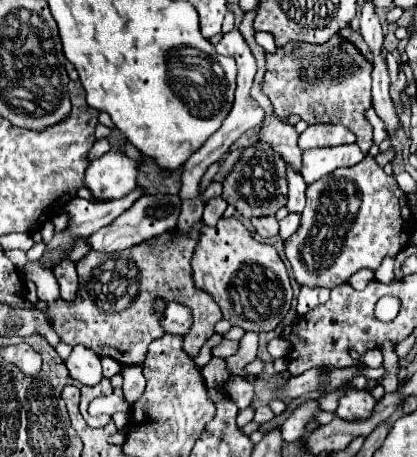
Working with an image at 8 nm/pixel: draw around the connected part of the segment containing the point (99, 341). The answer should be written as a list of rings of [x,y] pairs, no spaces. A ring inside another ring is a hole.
[[[199,223],[193,225],[191,235],[183,235],[175,229],[167,235],[161,235],[159,239],[149,239],[147,243],[139,243],[139,247],[131,247],[127,251],[89,251],[81,261],[77,261],[77,299],[57,299],[49,303],[51,315],[65,319],[65,341],[69,345],[85,345],[99,355],[113,357],[123,365],[141,365],[149,343],[163,335],[163,329],[159,327],[159,315],[153,313],[155,297],[163,297],[167,303],[179,301],[193,309],[193,327],[187,335],[183,335],[183,339],[187,343],[187,351],[191,351],[191,355],[199,355],[203,343],[213,335],[213,327],[223,319],[223,315],[211,295],[197,291],[193,285],[191,259],[195,251],[197,229]],[[89,297],[97,297],[97,303]]]

